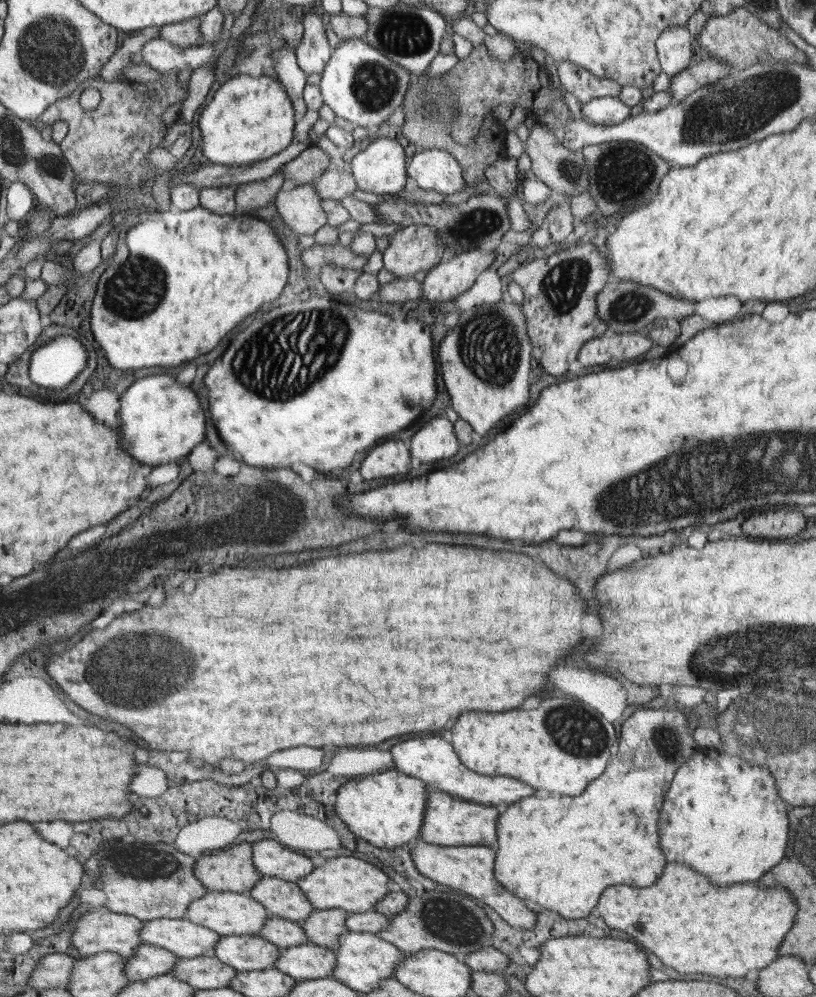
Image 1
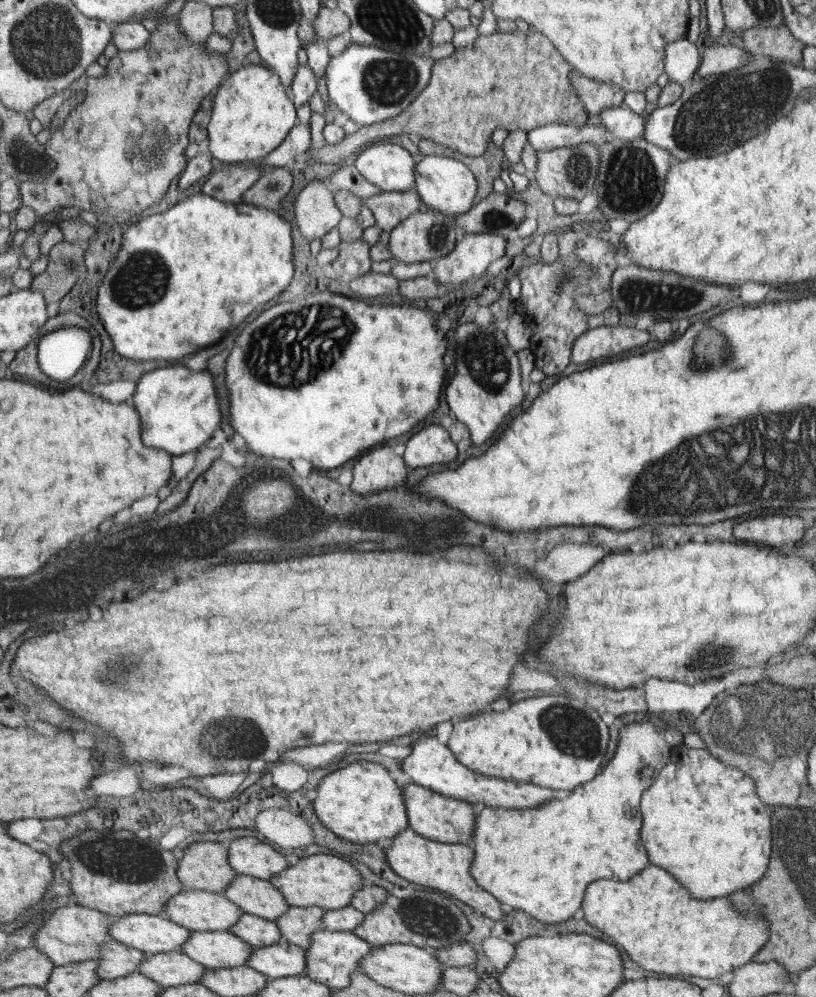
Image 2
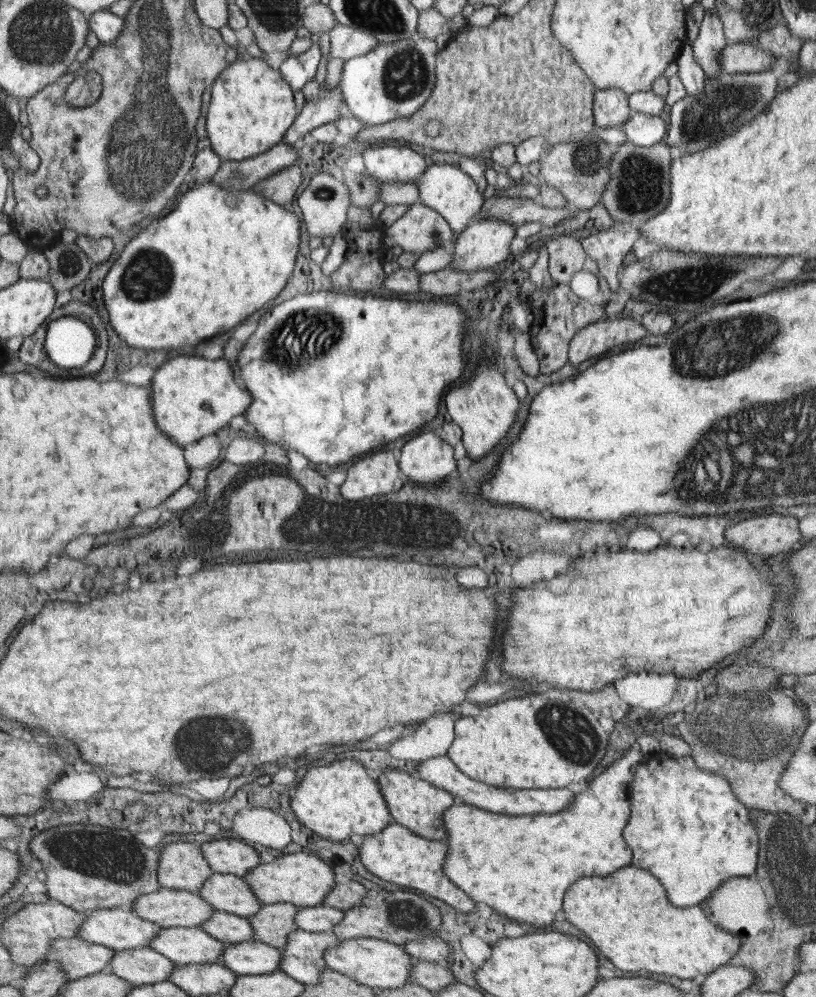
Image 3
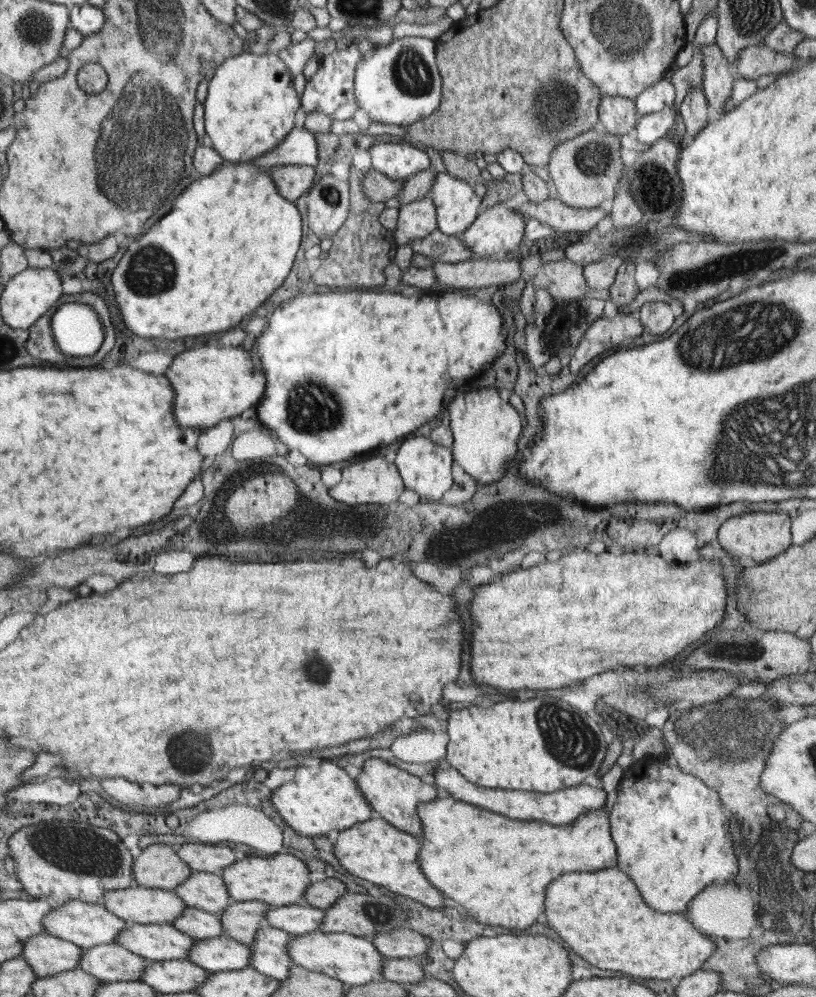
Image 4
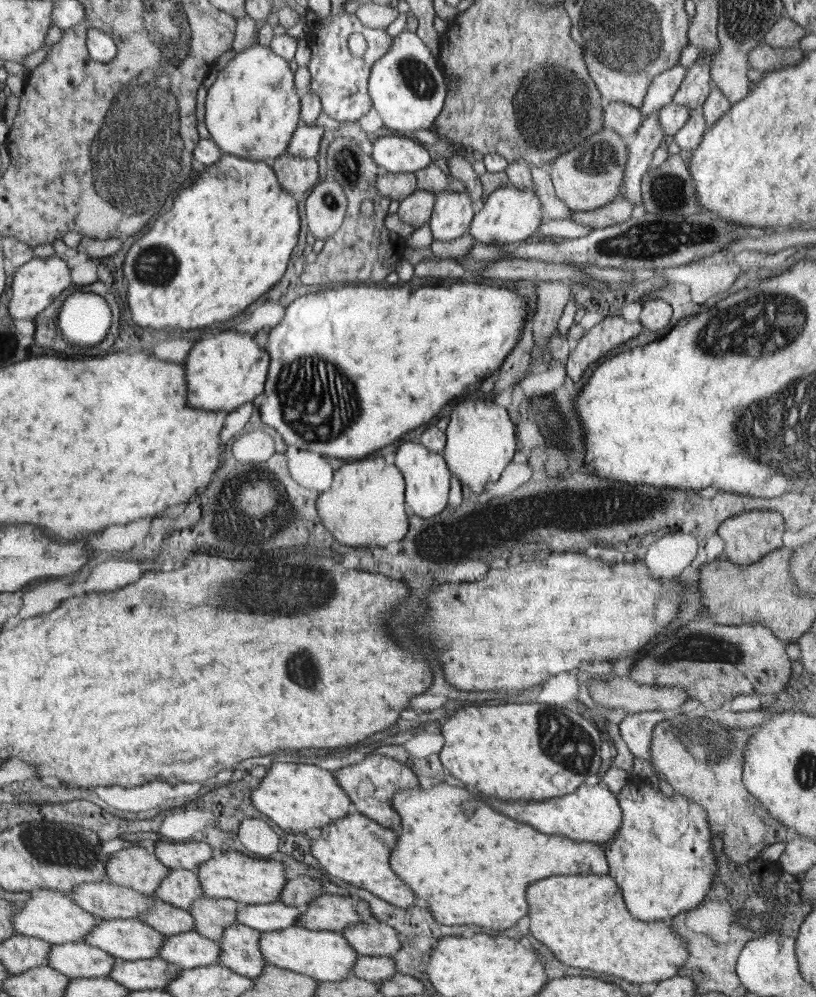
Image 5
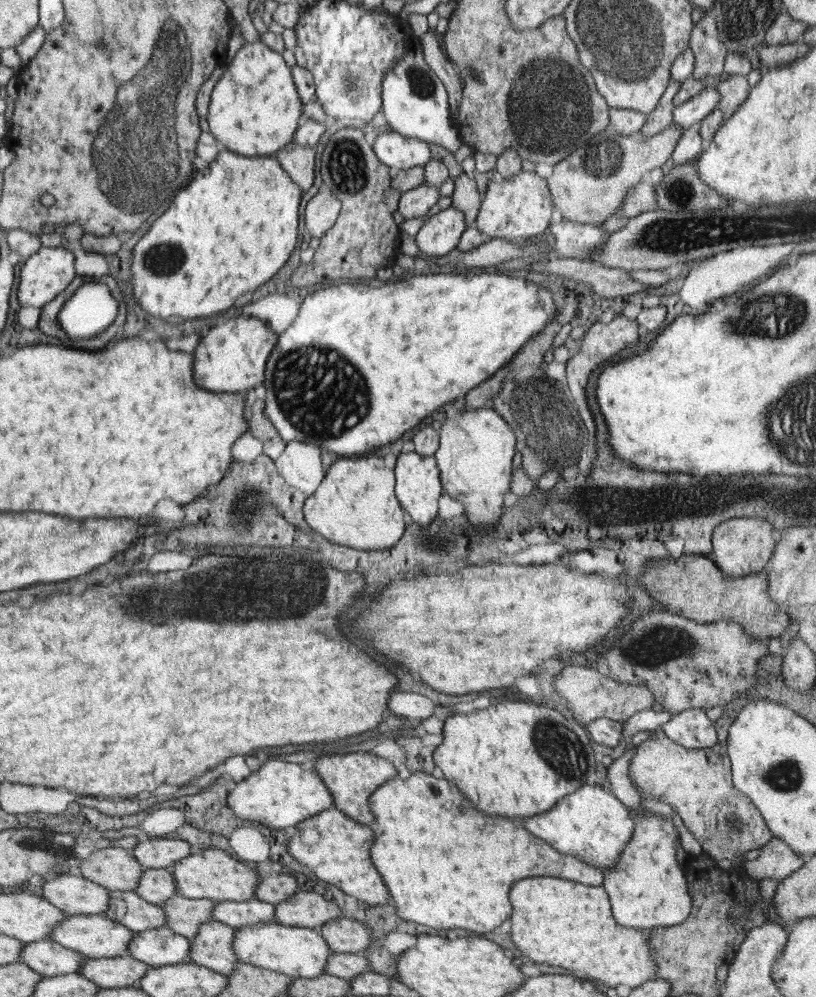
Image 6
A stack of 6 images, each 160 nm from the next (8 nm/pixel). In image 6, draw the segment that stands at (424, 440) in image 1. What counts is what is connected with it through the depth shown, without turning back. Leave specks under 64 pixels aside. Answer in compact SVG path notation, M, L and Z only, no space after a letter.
M416 451L400 453L393 470L396 478L396 487L394 487L396 498L402 509L406 510L410 518L420 526L428 526L438 515L438 500L443 494L436 462L434 455L424 456Z

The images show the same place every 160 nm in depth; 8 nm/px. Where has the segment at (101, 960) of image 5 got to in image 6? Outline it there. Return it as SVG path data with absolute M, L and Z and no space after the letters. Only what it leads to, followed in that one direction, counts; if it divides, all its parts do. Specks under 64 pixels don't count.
M48 938L24 944L18 960L46 978L78 973L88 959Z

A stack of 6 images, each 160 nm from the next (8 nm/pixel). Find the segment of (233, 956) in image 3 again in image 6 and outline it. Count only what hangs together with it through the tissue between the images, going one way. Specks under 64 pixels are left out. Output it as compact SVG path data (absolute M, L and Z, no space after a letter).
M168 927L138 932L130 944L128 956L150 967L164 967L187 963L192 951L189 937Z

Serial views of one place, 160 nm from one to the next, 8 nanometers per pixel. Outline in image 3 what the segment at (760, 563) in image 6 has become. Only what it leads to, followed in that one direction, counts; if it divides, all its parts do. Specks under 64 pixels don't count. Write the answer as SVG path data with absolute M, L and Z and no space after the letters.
M784 515L755 516L724 531L724 537L732 546L768 555L791 550L800 536L798 518Z

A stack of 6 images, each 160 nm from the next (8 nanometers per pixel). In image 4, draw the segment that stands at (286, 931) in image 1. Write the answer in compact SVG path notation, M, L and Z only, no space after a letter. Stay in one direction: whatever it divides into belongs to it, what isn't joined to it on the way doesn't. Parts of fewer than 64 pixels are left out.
M188 906L172 925L195 939L222 937L223 926L219 915Z

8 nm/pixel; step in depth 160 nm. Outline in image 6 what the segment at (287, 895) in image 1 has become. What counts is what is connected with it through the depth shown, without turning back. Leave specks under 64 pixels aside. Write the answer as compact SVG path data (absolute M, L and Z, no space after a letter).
M150 868L143 871L141 882L134 891L152 904L160 905L178 894L177 881L171 868Z

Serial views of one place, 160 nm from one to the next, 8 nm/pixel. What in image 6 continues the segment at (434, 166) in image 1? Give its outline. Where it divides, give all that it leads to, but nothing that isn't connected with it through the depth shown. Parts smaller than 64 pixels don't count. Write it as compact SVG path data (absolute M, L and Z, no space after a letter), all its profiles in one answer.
M450 205L427 219L415 235L415 243L430 257L454 255L466 223L464 213Z

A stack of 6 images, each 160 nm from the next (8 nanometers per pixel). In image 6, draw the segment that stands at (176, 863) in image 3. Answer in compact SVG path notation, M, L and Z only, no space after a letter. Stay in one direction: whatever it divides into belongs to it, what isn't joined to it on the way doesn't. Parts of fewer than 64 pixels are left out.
M110 847L97 849L86 859L81 859L80 872L85 879L94 881L96 884L101 884L104 888L111 891L134 891L141 882L144 868L135 859L133 854L121 847Z

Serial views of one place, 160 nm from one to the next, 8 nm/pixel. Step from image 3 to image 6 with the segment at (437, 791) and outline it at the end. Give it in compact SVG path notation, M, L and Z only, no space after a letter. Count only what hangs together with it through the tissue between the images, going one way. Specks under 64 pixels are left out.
M368 748L354 754L318 758L314 771L320 775L333 796L334 808L348 815L352 820L369 826L375 822L375 814L370 808L370 795L378 790L379 786L399 775L392 761L368 752Z

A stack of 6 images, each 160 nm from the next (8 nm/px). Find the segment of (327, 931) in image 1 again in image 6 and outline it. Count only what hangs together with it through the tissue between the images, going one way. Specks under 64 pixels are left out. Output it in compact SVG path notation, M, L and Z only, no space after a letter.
M177 894L160 906L166 913L166 927L182 936L194 938L202 924L213 920L213 910L217 903L215 900L190 899Z

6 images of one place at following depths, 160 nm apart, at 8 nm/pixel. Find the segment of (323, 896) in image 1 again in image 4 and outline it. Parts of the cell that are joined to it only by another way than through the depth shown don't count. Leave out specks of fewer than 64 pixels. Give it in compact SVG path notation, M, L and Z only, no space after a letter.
M276 853L272 858L250 854L224 868L220 875L224 877L234 901L264 901L273 907L301 904L306 889L311 885L310 869L303 860L290 853Z

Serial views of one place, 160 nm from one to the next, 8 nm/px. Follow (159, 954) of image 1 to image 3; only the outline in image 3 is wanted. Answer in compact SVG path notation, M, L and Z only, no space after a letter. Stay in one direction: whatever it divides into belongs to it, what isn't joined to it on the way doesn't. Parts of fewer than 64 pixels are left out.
M74 937L55 940L45 961L62 966L69 981L74 981L107 972L112 957L114 949Z

